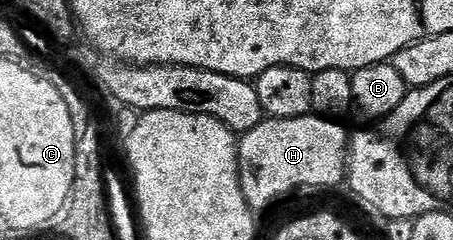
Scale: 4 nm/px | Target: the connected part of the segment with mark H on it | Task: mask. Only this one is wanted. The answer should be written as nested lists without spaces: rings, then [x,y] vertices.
[[[316,114],[282,120],[266,118],[259,122],[259,126],[255,126],[255,130],[244,133],[237,146],[237,165],[241,189],[249,207],[254,210],[269,208],[280,196],[296,188],[333,188],[340,180],[342,183],[347,176],[347,149],[351,136],[348,131],[345,133],[341,124],[344,123]]]

